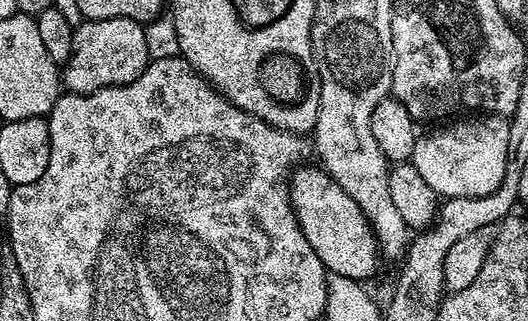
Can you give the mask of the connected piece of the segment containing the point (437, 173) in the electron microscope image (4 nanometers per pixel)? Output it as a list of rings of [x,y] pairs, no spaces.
[[[483,114],[480,120],[463,120],[460,124],[439,126],[428,136],[420,135],[413,146],[410,164],[429,182],[440,198],[453,196],[484,196],[493,194],[505,178],[505,162],[509,154],[510,119]]]

